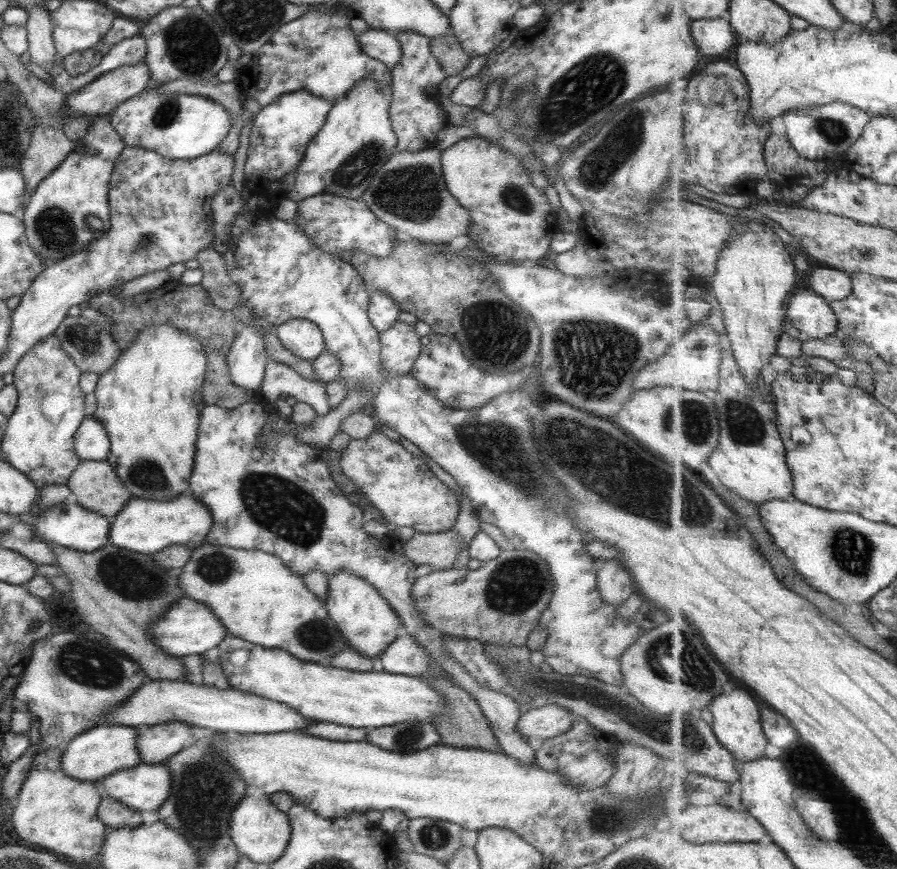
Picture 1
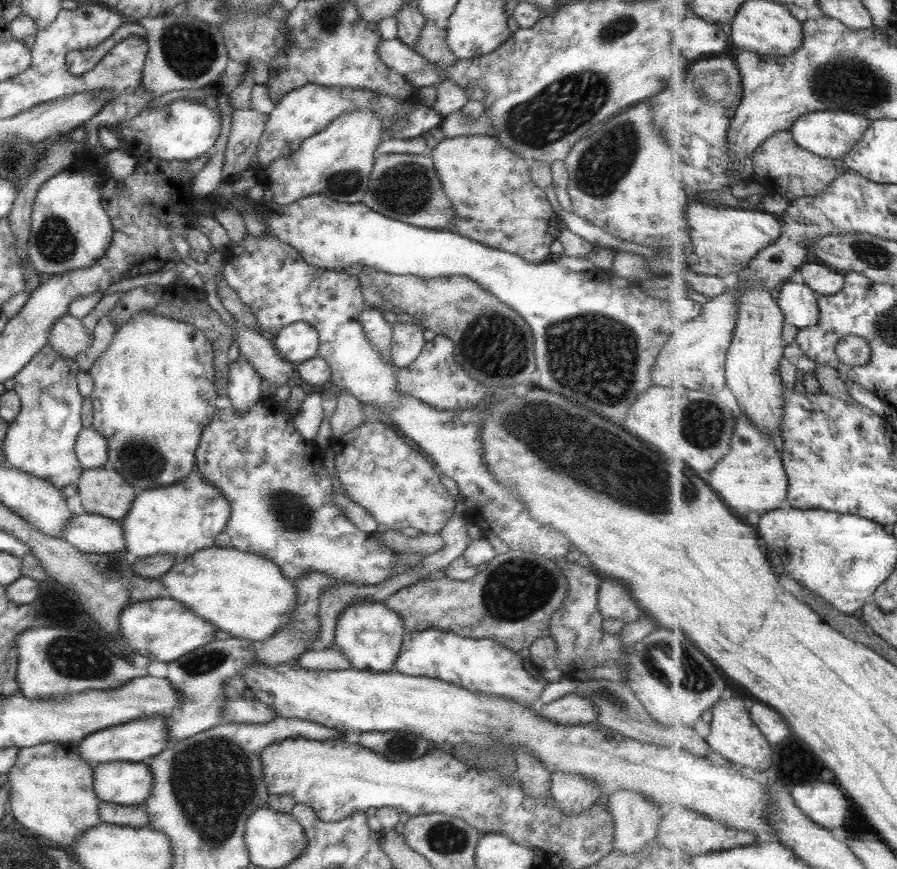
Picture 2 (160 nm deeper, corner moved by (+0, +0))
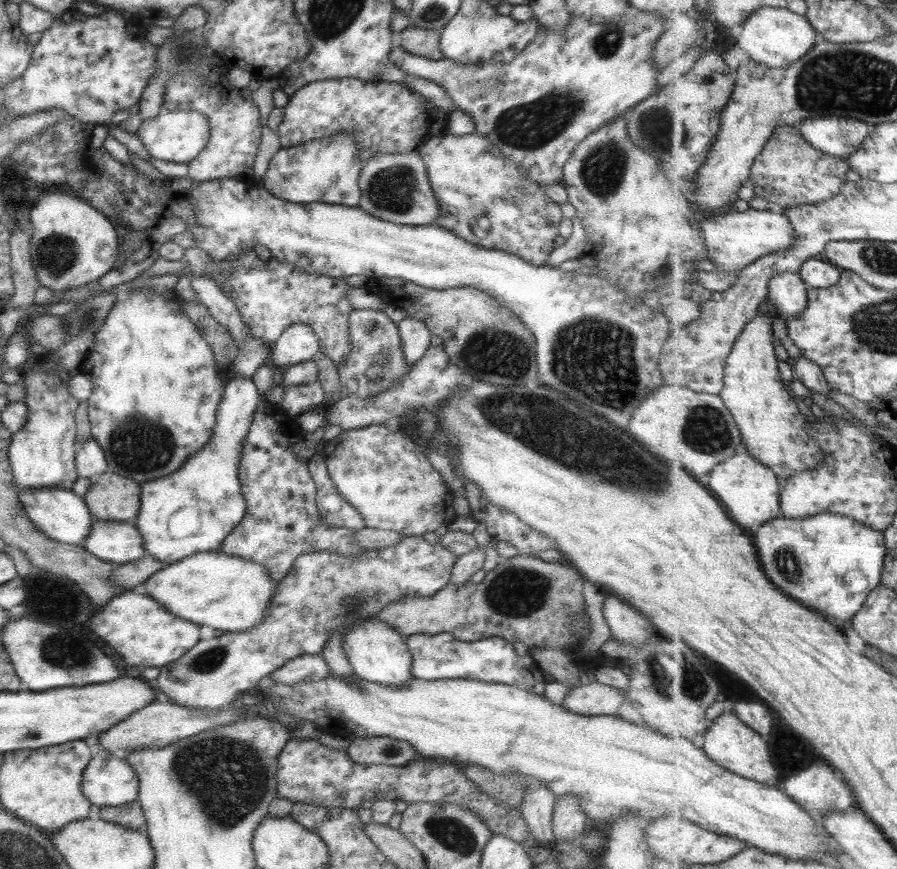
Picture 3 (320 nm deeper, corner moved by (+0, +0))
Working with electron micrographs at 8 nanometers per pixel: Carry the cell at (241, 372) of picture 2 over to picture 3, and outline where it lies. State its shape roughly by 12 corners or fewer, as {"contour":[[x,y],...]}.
{"contour":[[230,380],[208,441],[140,486],[133,525],[168,565],[219,552],[259,394]]}

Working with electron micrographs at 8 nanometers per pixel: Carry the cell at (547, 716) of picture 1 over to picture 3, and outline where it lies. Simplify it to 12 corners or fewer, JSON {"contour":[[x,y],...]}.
{"contour":[[593,681],[569,689],[559,705],[613,717],[622,690]]}

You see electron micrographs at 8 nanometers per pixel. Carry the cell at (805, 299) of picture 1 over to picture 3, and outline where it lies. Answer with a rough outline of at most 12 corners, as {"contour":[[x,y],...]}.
{"contour":[[799,273],[772,276],[768,297],[779,317],[798,319],[808,308]]}

